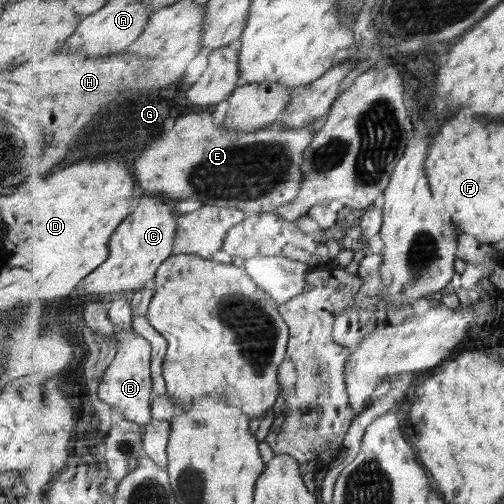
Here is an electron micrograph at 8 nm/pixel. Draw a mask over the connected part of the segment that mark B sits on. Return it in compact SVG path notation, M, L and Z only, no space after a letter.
M116 330L115 338L119 341L117 353L104 372L98 387L98 396L108 405L119 408L125 419L146 425L152 418L152 350L149 340L137 332Z

